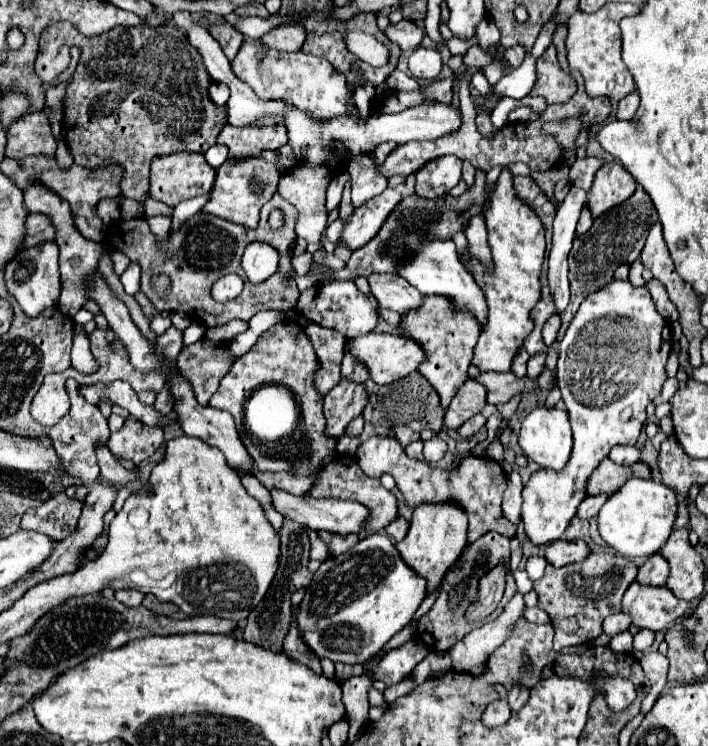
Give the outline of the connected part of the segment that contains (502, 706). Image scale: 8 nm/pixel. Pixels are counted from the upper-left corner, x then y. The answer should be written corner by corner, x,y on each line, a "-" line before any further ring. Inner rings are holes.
499,699
499,701
493,701
493,703
485,709
485,713
483,713
483,717
481,717
481,723
483,723
487,729
495,729
495,727
505,725
509,719
511,719
511,709
509,709
507,701

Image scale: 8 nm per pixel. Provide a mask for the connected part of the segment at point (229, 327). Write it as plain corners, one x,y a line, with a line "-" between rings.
229,321
229,323
225,323
225,325
221,325
221,327
211,327
207,333
205,333
205,337
207,339
219,339
219,341
229,341
229,339
233,339
237,333
245,333
249,329
249,323
247,321

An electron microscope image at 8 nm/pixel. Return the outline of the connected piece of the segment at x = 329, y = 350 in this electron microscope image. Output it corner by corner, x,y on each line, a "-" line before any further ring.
311,323
305,327
313,349
317,353
319,369
315,371
315,389
319,395
327,395
341,381
341,359
346,337
339,331

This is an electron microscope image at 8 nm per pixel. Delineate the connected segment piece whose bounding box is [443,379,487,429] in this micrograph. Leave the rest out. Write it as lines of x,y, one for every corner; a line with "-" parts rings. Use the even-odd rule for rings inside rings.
469,379
453,397
449,411
443,415
443,423
447,429
459,429
485,405
487,405
487,389
481,383
475,383
475,379

